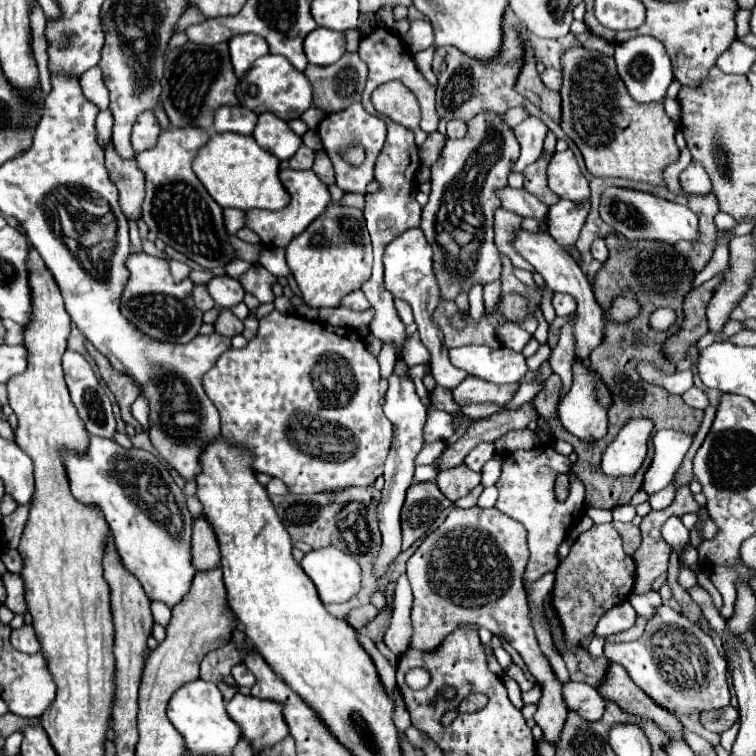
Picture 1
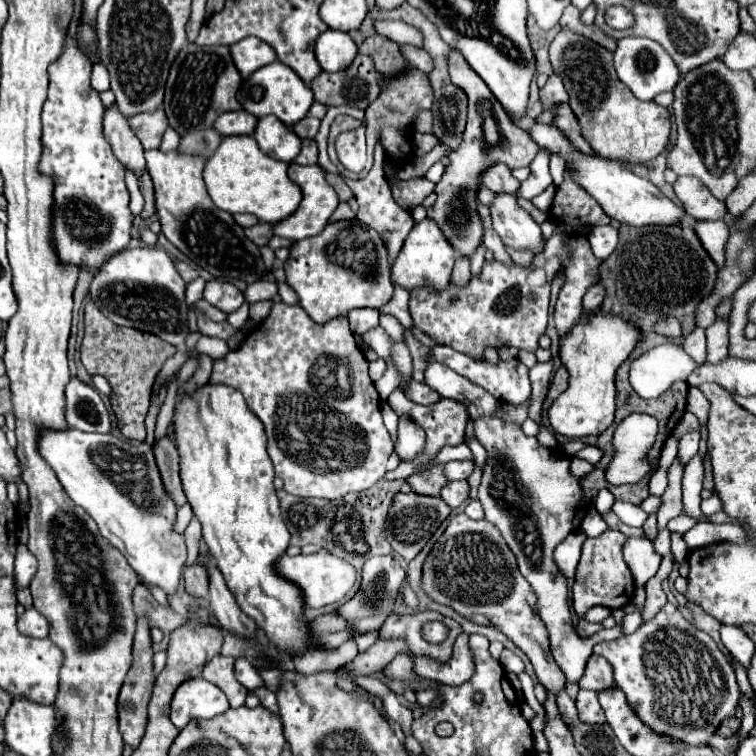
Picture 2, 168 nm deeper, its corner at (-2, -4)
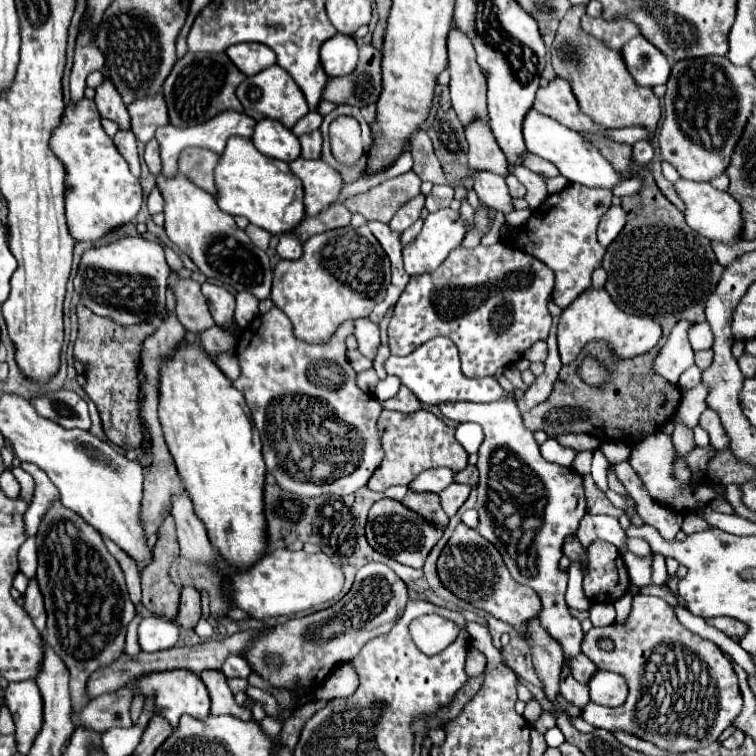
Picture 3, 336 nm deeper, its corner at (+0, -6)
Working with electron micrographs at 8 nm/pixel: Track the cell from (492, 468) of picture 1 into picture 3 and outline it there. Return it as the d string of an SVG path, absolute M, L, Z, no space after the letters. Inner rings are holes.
M460 423L456 429L456 439L460 441L460 445L468 451L468 453L476 453L484 435L482 435L482 427L476 423Z

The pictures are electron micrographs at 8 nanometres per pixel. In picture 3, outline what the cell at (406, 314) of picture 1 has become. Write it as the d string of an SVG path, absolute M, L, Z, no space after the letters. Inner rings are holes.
M348 225L320 235L312 235L304 243L304 253L300 259L296 261L280 259L278 265L274 267L274 285L270 299L274 301L276 307L280 307L288 315L288 319L294 325L296 337L308 343L324 343L328 341L328 337L332 337L332 333L340 323L348 319L368 317L374 305L384 301L388 285L390 285L390 261L384 249L380 249L380 243L376 241L376 237L372 237L366 225L358 229Z

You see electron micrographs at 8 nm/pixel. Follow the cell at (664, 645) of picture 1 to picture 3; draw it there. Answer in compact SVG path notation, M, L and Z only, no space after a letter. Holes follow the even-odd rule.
M638 593L634 597L632 613L624 627L616 627L616 625L610 625L604 629L592 627L586 633L581 649L588 659L592 659L598 665L598 669L606 669L606 671L622 675L630 689L630 695L620 707L608 708L590 701L582 709L581 717L594 727L604 727L608 731L624 729L668 751L692 751L692 749L708 747L710 743L718 741L720 733L728 725L734 723L734 719L738 717L742 709L738 677L732 669L730 659L712 641L702 639L696 633L690 633L676 619L674 607L662 597L650 597L650 595ZM600 639L610 639L614 643L614 649L612 651L600 649Z

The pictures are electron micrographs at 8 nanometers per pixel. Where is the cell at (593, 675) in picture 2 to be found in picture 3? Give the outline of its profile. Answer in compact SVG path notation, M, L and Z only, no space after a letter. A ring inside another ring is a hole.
M582 653L570 661L570 669L572 669L574 679L580 683L588 683L592 679L592 675L598 671L598 667L592 665L592 661L588 657L584 657Z

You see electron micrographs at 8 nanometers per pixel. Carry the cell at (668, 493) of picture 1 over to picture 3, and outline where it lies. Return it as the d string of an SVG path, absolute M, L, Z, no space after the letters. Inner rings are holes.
M702 382L697 386L686 393L686 397L684 397L684 401L680 403L680 409L678 409L678 419L688 429L694 429L698 425L698 417L700 417L702 409L706 407L708 387Z

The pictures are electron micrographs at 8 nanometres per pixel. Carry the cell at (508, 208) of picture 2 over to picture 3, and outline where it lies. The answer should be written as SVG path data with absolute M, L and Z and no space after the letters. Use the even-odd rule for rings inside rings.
M472 173L474 177L474 191L478 193L480 201L502 215L508 215L514 211L512 197L508 193L506 181L496 177L494 173Z

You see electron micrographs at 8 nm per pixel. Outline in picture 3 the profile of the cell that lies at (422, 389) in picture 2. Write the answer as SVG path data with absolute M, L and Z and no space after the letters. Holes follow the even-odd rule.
M400 387L400 391L384 401L384 409L394 409L394 411L402 411L402 413L414 413L418 409L422 409L422 403L414 397L414 393L408 389L408 387Z

